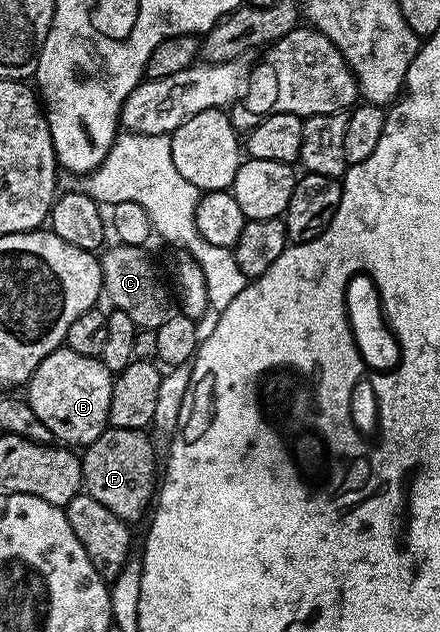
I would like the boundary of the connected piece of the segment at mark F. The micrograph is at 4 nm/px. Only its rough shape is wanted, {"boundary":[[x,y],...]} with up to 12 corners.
{"boundary":[[110,427],[80,457],[84,492],[145,518],[160,461],[140,429]]}

